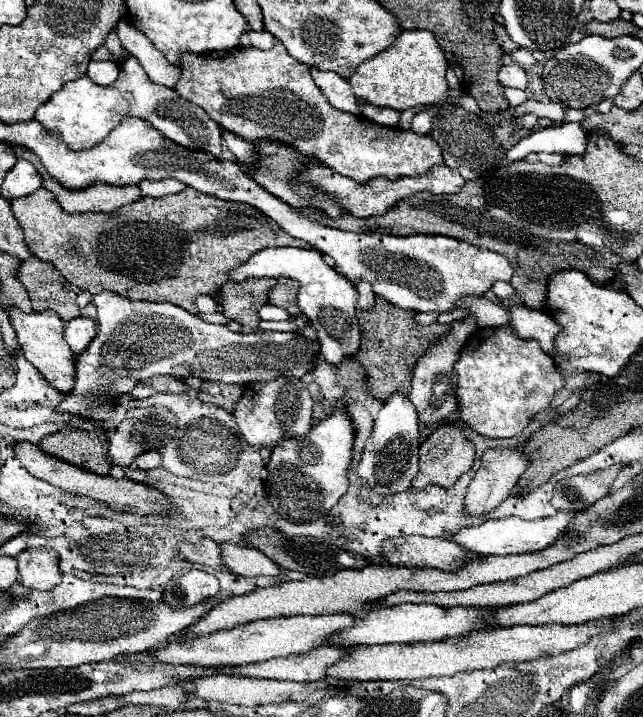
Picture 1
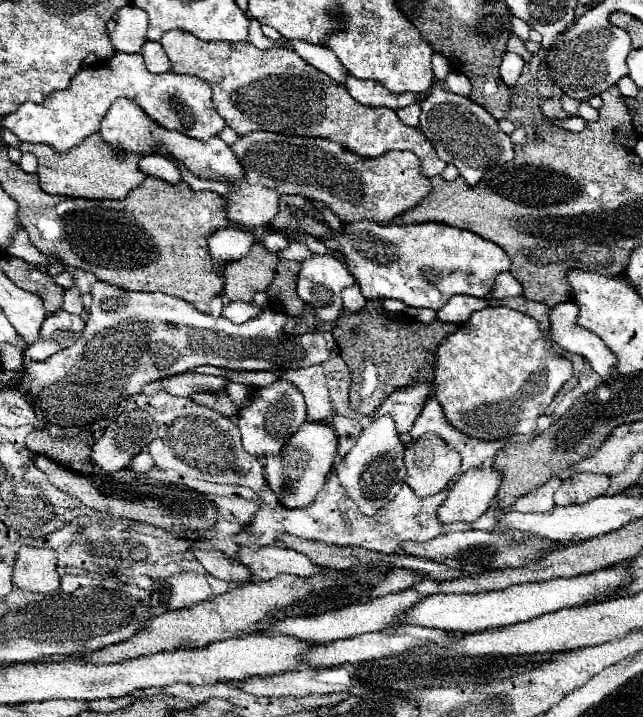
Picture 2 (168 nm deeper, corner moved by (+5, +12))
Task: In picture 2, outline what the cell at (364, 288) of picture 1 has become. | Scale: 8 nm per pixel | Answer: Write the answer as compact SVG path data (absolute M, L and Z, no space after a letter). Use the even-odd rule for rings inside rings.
M358 284L346 288L342 292L342 298L344 298L344 312L358 312L366 306L366 298L362 296L362 290Z

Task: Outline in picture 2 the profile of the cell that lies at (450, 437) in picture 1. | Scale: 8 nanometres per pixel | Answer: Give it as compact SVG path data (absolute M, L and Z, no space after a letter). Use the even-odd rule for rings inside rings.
M424 434L406 448L404 464L406 464L406 470L408 470L404 482L412 484L412 488L418 496L430 496L430 494L436 494L436 492L444 490L448 486L448 482L458 474L460 454L454 448L450 448L440 436Z

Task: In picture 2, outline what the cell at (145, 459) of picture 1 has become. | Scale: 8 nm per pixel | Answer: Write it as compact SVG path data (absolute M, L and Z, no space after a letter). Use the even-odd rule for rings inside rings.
M140 452L134 460L132 460L132 470L134 472L148 472L150 468L154 466L154 460L152 460L152 456L148 454L148 452Z

